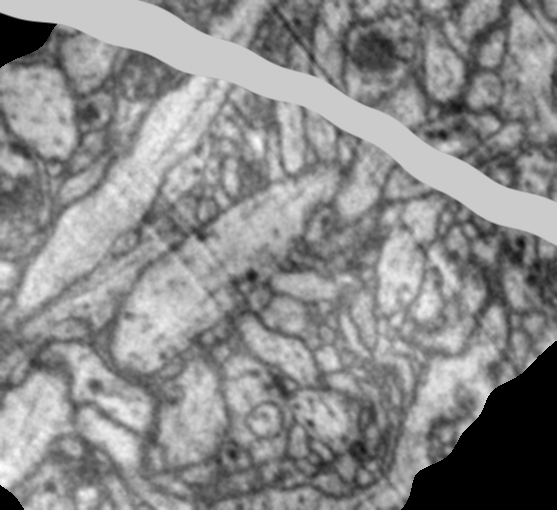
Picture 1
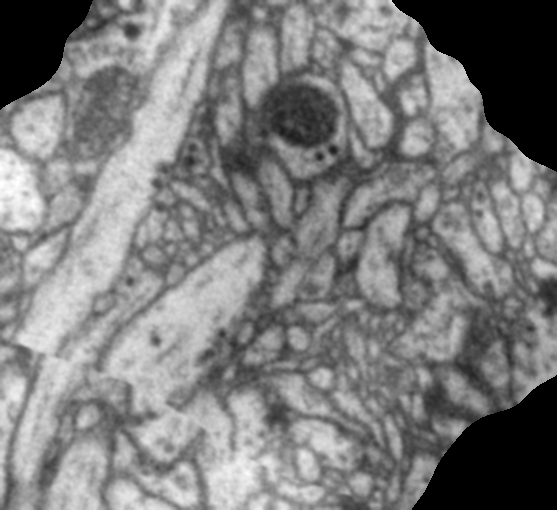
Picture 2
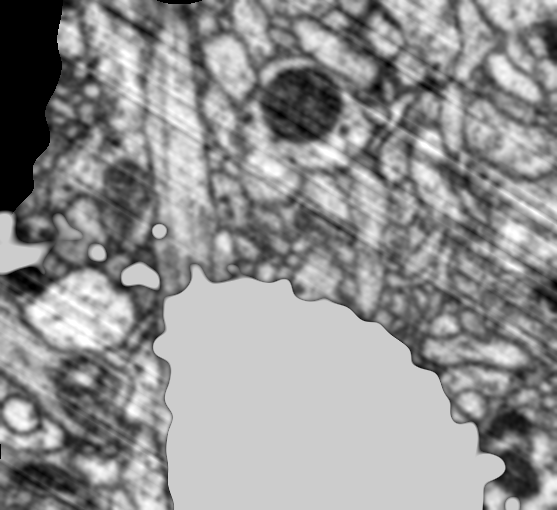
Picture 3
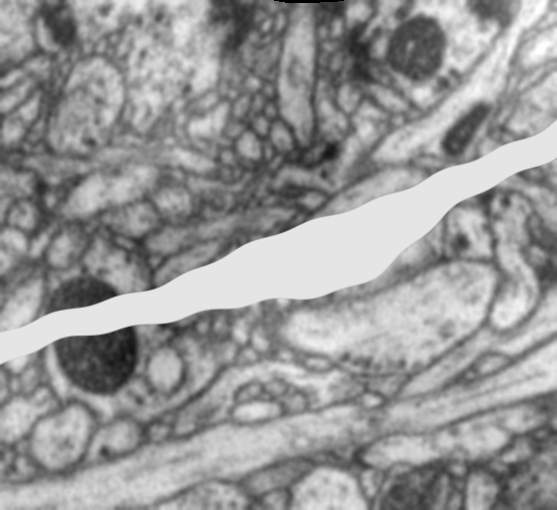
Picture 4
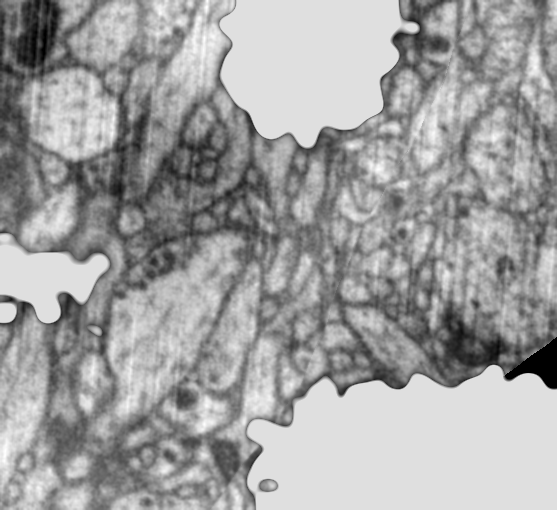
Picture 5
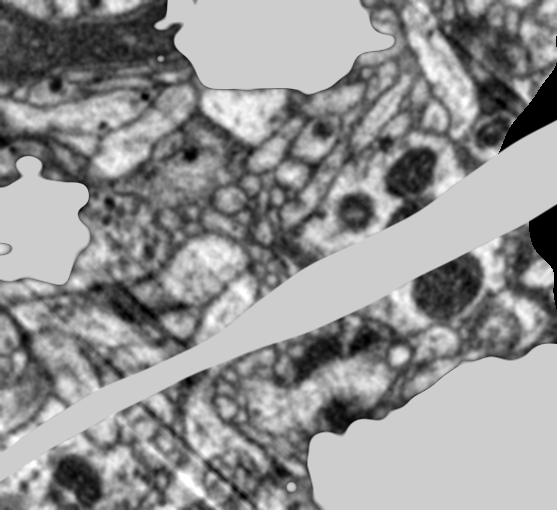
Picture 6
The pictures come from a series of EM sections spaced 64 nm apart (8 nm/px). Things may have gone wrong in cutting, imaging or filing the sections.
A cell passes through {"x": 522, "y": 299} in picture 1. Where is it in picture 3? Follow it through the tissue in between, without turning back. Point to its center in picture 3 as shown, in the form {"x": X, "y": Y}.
{"x": 526, "y": 151}

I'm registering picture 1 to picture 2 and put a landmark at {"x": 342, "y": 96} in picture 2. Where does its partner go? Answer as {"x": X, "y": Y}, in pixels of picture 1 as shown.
{"x": 417, "y": 37}

